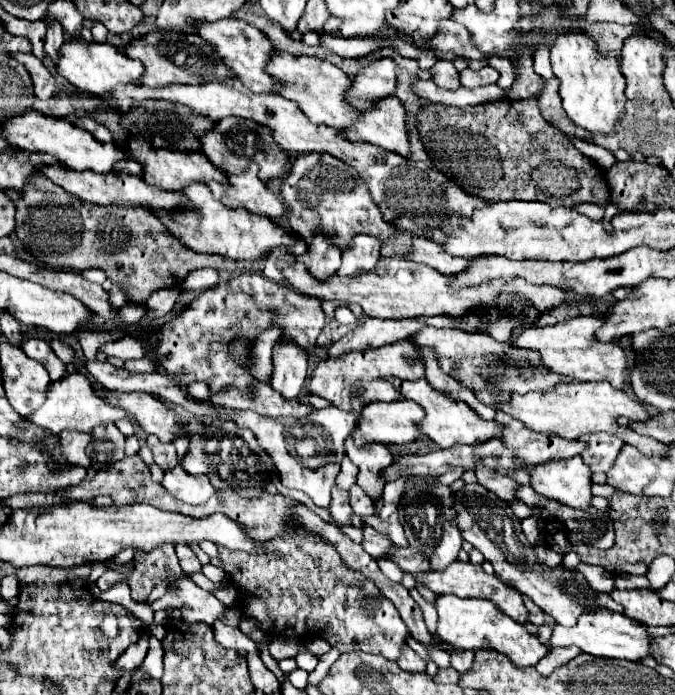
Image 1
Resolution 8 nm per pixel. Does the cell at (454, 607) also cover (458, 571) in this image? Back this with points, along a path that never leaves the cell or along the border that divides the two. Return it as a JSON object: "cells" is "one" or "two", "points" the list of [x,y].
{"cells":"two","points":[[436,595],[453,595],[459,598],[491,600],[505,614],[508,614],[513,620],[525,626]]}

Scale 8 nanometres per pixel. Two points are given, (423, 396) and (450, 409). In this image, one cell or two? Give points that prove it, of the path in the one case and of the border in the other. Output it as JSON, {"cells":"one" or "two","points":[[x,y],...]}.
{"cells":"one","points":[[435,406]]}

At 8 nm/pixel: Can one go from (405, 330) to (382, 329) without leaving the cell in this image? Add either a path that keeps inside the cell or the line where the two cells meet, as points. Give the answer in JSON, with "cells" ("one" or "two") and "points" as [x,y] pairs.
{"cells":"one","points":[[394,332]]}

